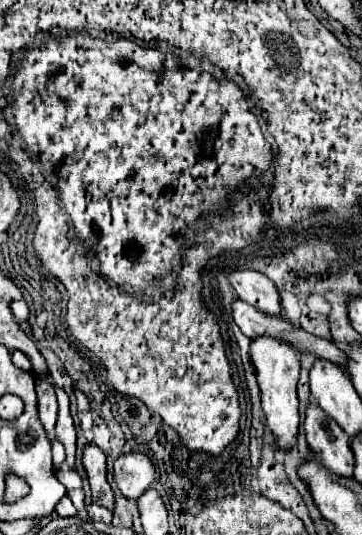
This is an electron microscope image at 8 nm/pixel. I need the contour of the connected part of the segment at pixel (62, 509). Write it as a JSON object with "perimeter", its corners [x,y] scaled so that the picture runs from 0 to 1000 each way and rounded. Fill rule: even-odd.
{"perimeter":[[[188,927],[174,929],[152,948],[155,957],[169,966],[196,966],[210,963],[210,951]]]}

